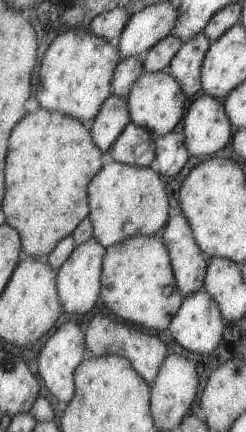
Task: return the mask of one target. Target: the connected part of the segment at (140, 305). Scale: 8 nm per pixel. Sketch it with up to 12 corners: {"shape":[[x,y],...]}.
{"shape":[[134,235],[110,245],[100,298],[163,331],[179,311],[168,247]]}

